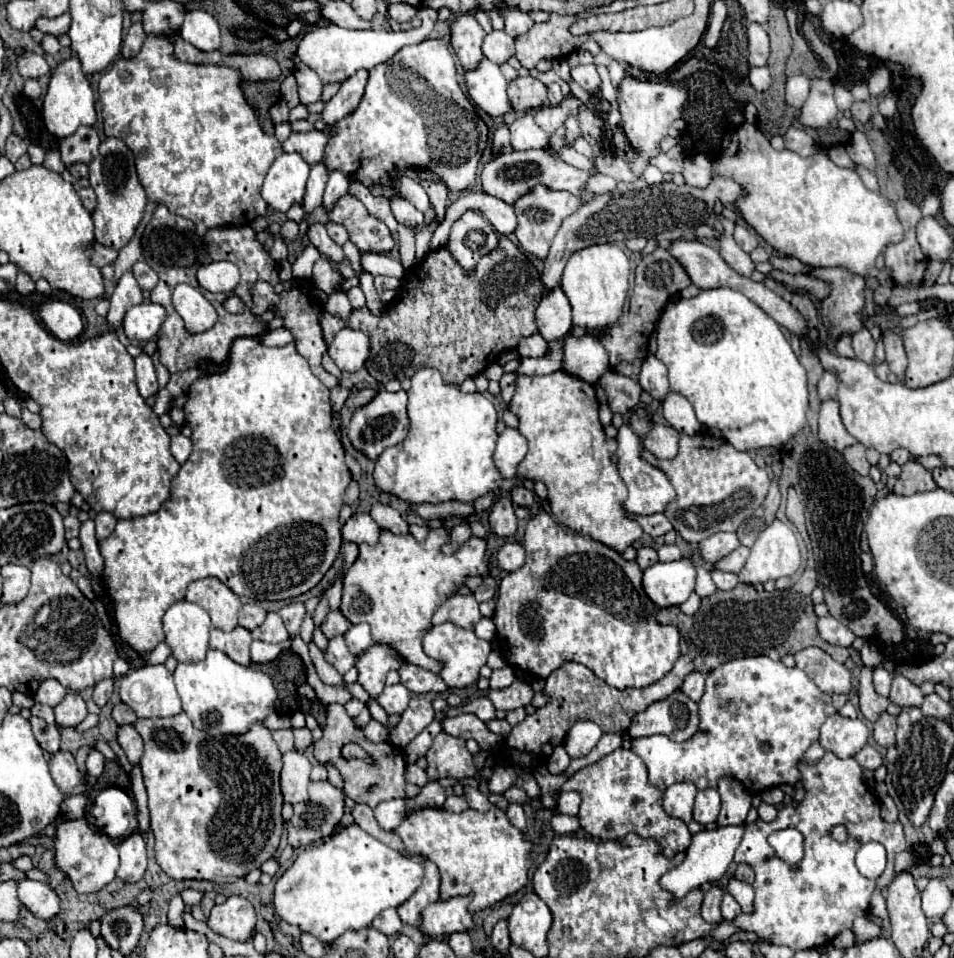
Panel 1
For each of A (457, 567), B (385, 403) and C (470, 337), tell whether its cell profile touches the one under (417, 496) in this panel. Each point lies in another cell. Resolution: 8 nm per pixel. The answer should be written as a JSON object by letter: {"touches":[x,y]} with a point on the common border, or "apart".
{"A":"apart","B":{"touches":[407,429]},"C":{"touches":[438,371]}}

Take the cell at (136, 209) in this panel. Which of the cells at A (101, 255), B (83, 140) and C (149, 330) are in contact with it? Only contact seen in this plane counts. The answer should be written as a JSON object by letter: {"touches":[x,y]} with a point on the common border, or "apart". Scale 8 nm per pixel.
{"A":{"touches":[106,246]},"B":{"touches":[97,151]},"C":"apart"}

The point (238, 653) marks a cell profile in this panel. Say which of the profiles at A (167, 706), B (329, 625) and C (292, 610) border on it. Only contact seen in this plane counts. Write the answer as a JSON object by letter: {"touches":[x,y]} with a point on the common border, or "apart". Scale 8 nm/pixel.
{"A":"apart","B":"apart","C":"apart"}

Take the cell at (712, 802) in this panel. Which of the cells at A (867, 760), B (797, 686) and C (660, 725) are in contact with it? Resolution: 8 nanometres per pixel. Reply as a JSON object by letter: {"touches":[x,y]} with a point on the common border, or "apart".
{"A":"apart","B":{"touches":[706,788]},"C":"apart"}

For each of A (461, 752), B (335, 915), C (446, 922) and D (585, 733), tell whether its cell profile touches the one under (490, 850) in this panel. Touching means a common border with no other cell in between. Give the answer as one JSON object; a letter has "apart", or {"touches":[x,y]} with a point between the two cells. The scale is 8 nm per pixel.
{"A":"apart","B":{"touches":[412,858]},"C":{"touches":[462,895]},"D":"apart"}

